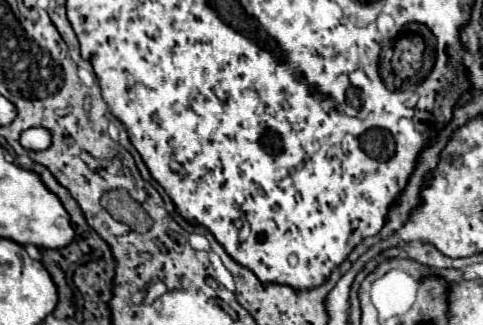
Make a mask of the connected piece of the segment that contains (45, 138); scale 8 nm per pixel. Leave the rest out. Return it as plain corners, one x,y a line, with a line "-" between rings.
43,127
27,129
21,133
21,145
29,151
47,149
51,145
51,133
47,133
47,129
43,129

